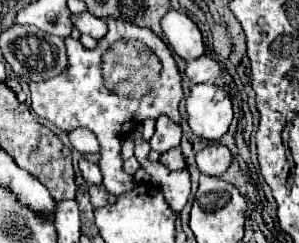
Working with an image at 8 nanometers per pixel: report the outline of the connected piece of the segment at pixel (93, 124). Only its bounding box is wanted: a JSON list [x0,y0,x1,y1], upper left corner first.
[29,20,183,196]

